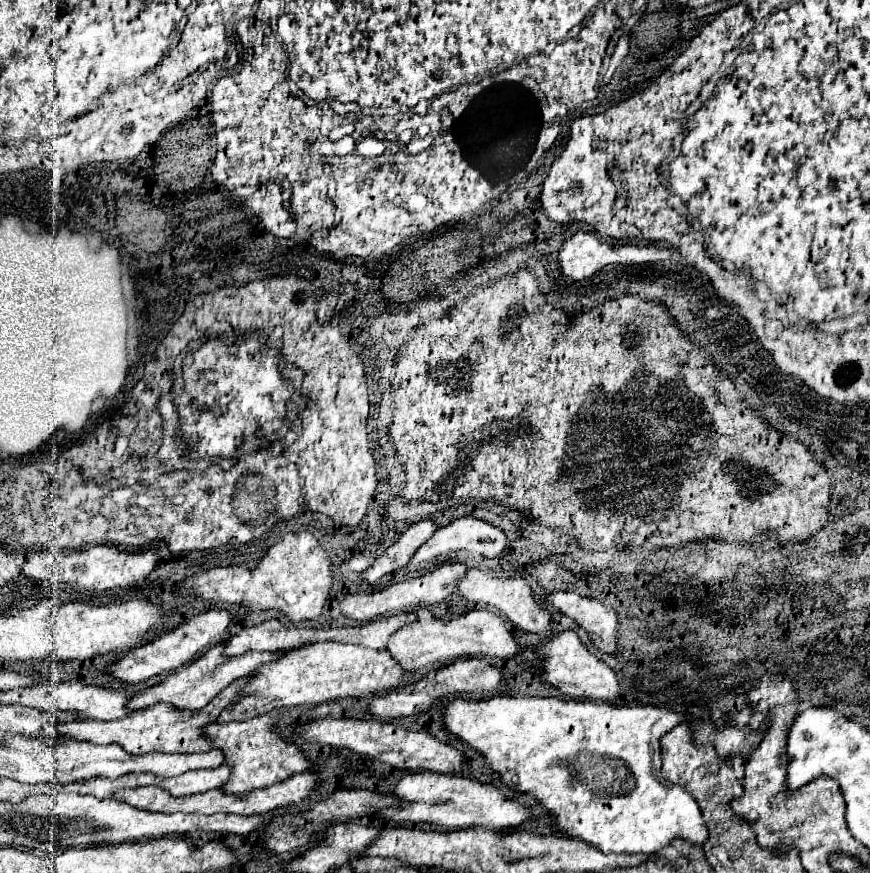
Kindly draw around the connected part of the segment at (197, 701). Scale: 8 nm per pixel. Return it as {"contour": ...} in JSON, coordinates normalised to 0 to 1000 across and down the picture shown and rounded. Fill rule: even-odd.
{"contour":[[[251,735],[246,742],[241,742],[234,751],[230,751],[228,756],[223,756],[216,765],[193,774],[191,779],[186,779],[184,784],[179,786],[172,786],[172,788],[166,788],[166,790],[159,790],[147,811],[168,811],[168,809],[175,809],[175,806],[182,806],[182,804],[189,804],[189,806],[198,806],[207,813],[232,813],[251,793],[255,793],[264,781],[269,781],[271,777],[276,774],[285,774],[287,770],[297,767],[297,763],[303,763],[306,758],[315,758],[322,754],[322,749],[308,749],[308,747],[283,747],[283,749],[276,749],[276,751],[269,751],[269,754],[260,754],[257,751],[257,742],[260,742],[260,735]]]}

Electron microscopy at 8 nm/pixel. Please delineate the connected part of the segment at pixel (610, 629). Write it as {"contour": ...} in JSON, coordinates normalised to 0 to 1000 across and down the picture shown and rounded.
{"contour":[[[637,678],[632,680],[632,690],[676,724],[687,745],[706,749],[713,731],[713,710],[708,699],[697,696],[685,685],[669,685],[662,678]]]}

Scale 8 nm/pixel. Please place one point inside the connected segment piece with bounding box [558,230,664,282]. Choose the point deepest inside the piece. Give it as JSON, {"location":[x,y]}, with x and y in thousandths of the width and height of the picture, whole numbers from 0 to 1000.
{"location":[670,291]}

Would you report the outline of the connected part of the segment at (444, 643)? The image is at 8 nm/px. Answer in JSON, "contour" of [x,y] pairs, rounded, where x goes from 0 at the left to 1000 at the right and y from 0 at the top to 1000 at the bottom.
{"contour":[[[480,694],[476,696],[480,712],[474,717],[467,717],[457,722],[446,735],[446,747],[467,765],[474,765],[478,770],[492,770],[492,763],[513,763],[517,758],[524,758],[533,751],[561,751],[561,754],[577,754],[589,756],[598,749],[598,740],[593,731],[582,722],[575,706],[570,706],[563,699],[540,699],[538,703],[531,703],[520,710],[506,710],[501,708],[492,696]]]}

